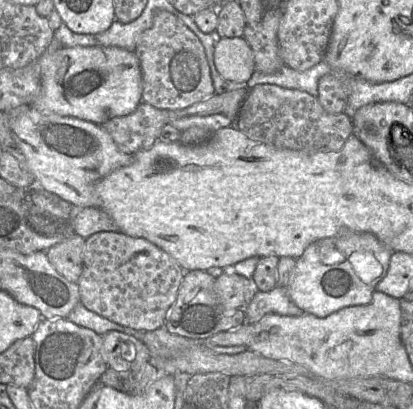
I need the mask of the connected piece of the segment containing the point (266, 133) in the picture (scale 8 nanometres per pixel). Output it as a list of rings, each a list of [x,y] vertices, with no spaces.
[[[259,84],[249,89],[236,128],[251,140],[276,148],[323,153],[339,151],[354,133],[351,118],[346,113],[329,114],[309,93],[271,84]]]

